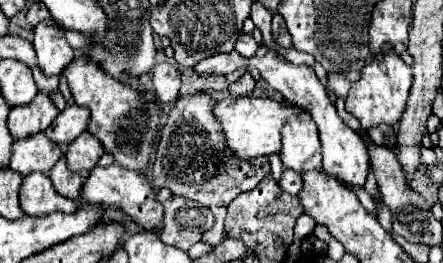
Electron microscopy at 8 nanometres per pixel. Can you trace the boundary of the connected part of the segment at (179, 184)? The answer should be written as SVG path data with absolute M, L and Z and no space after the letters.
M190 94L180 96L174 108L168 114L168 120L160 132L160 142L156 148L154 160L154 186L168 188L172 194L190 198L200 202L202 206L210 206L216 216L214 228L204 234L204 242L216 246L226 238L224 230L224 214L228 202L236 198L240 192L248 192L258 186L258 182L270 174L270 164L264 156L254 160L236 160L228 154L228 146L224 142L224 134L216 118L212 118L212 106L216 98L210 94Z

